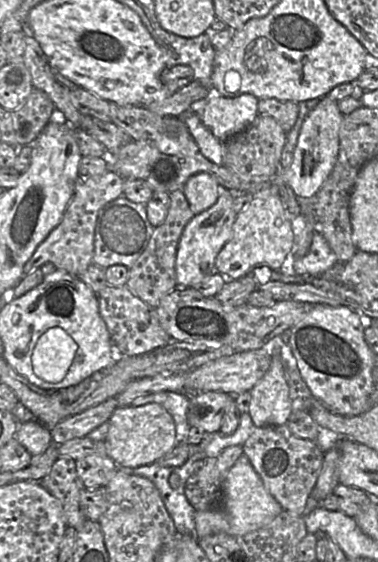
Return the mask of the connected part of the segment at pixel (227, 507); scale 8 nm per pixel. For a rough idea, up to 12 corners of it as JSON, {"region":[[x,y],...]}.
{"region":[[243,454],[220,506],[196,511],[198,538],[243,536],[284,510]]}

